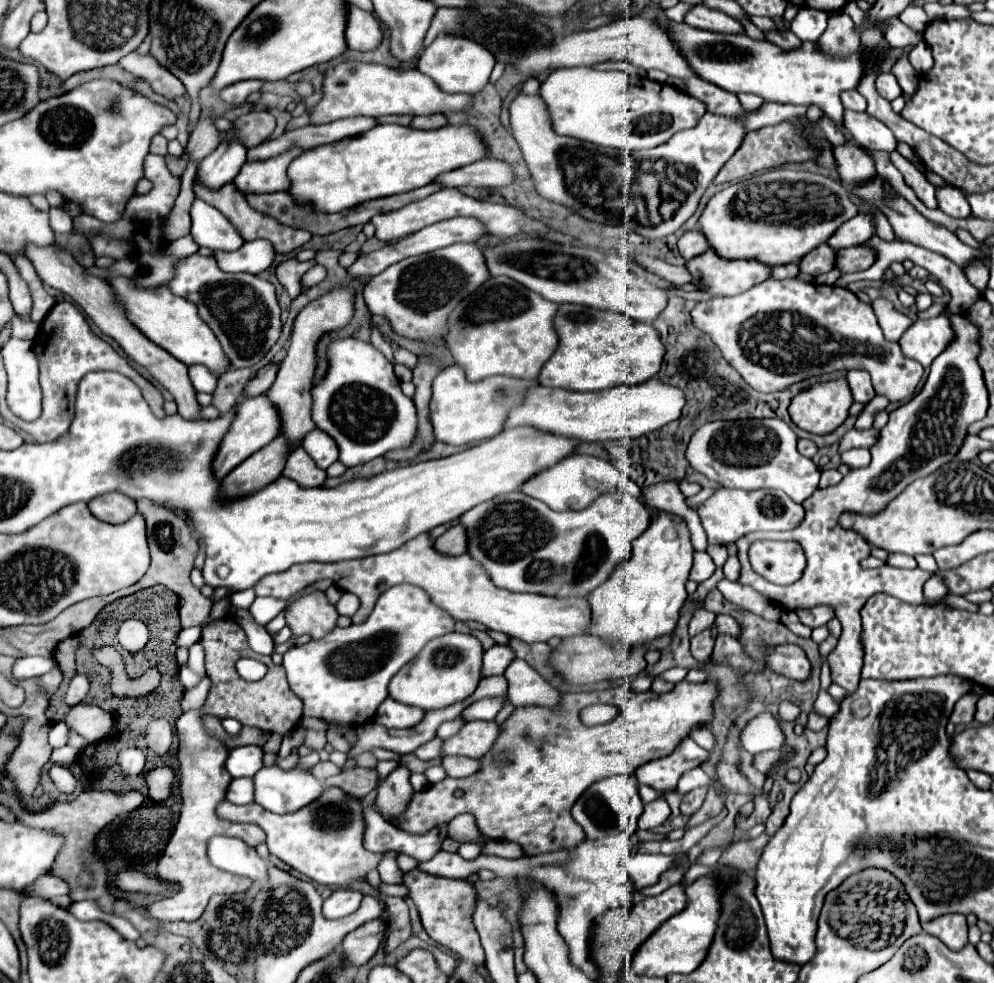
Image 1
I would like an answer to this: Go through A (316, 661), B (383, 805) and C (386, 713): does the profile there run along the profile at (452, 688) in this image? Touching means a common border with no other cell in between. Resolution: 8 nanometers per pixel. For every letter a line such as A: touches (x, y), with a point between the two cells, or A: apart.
A: touches (414, 657)
B: apart
C: touches (407, 703)

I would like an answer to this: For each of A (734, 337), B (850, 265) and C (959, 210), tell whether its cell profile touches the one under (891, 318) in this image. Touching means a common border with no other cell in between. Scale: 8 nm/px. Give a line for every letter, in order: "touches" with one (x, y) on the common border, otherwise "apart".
A: touches (880, 326)
B: apart
C: apart

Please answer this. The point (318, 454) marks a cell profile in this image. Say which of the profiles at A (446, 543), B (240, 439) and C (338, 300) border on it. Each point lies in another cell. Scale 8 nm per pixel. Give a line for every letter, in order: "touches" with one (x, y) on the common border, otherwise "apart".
A: apart
B: apart
C: touches (306, 435)

